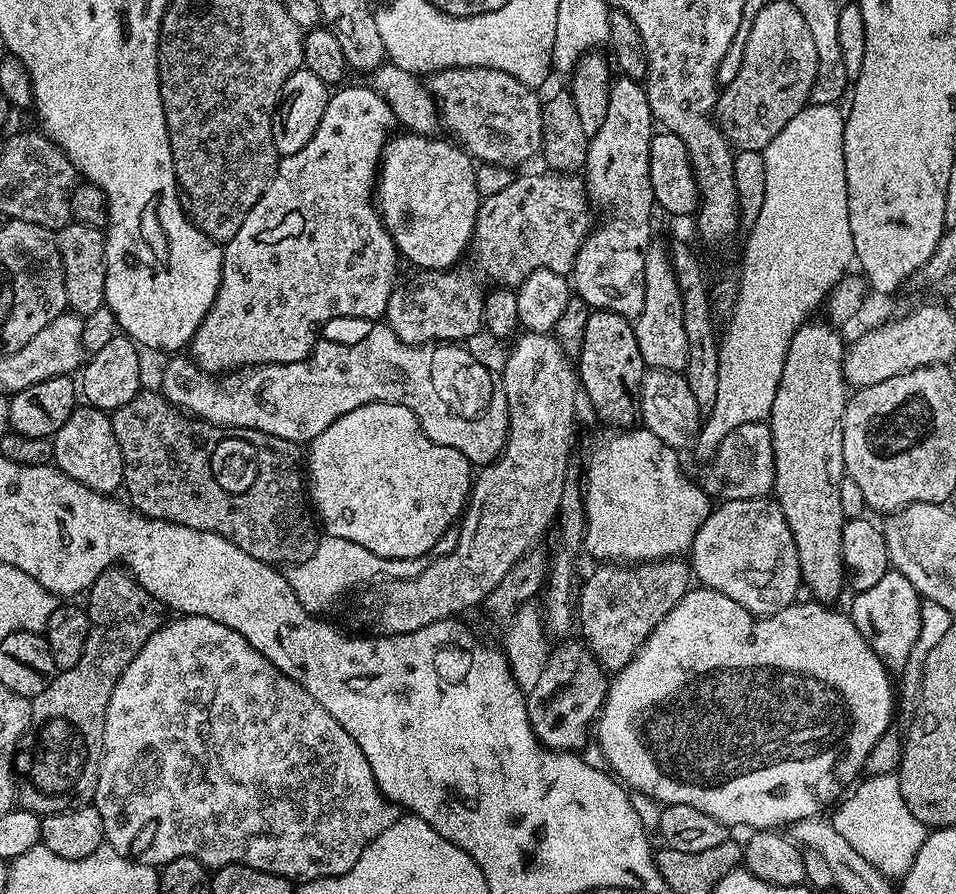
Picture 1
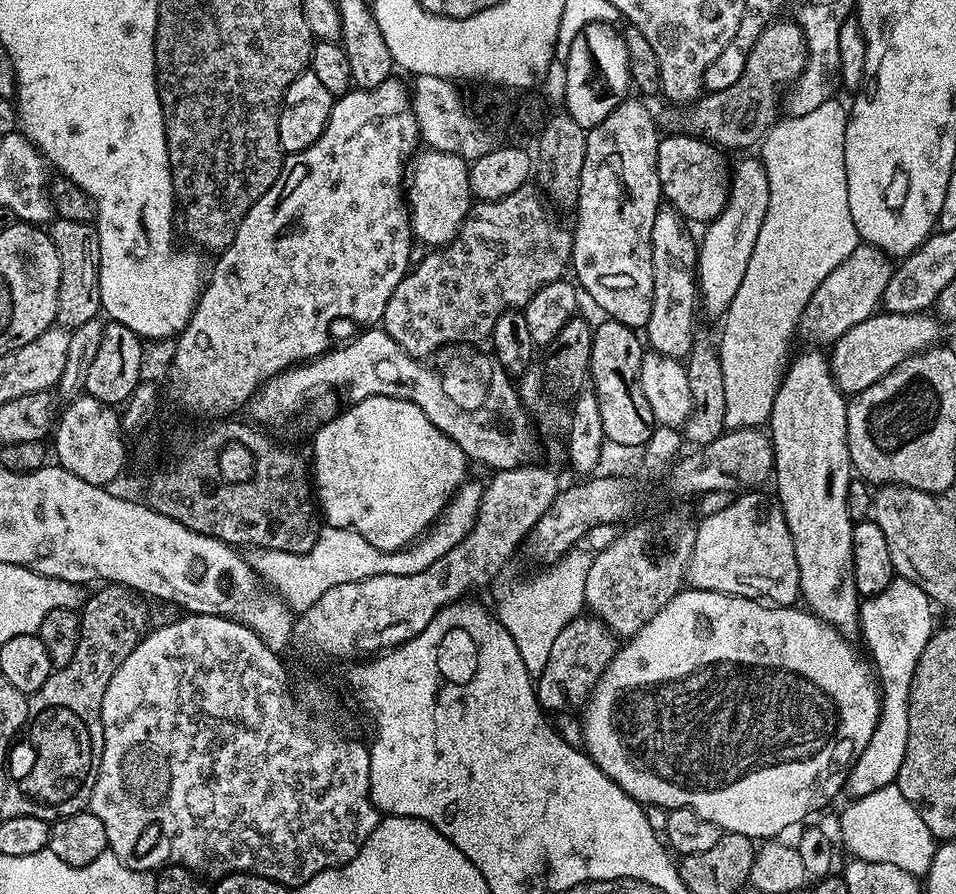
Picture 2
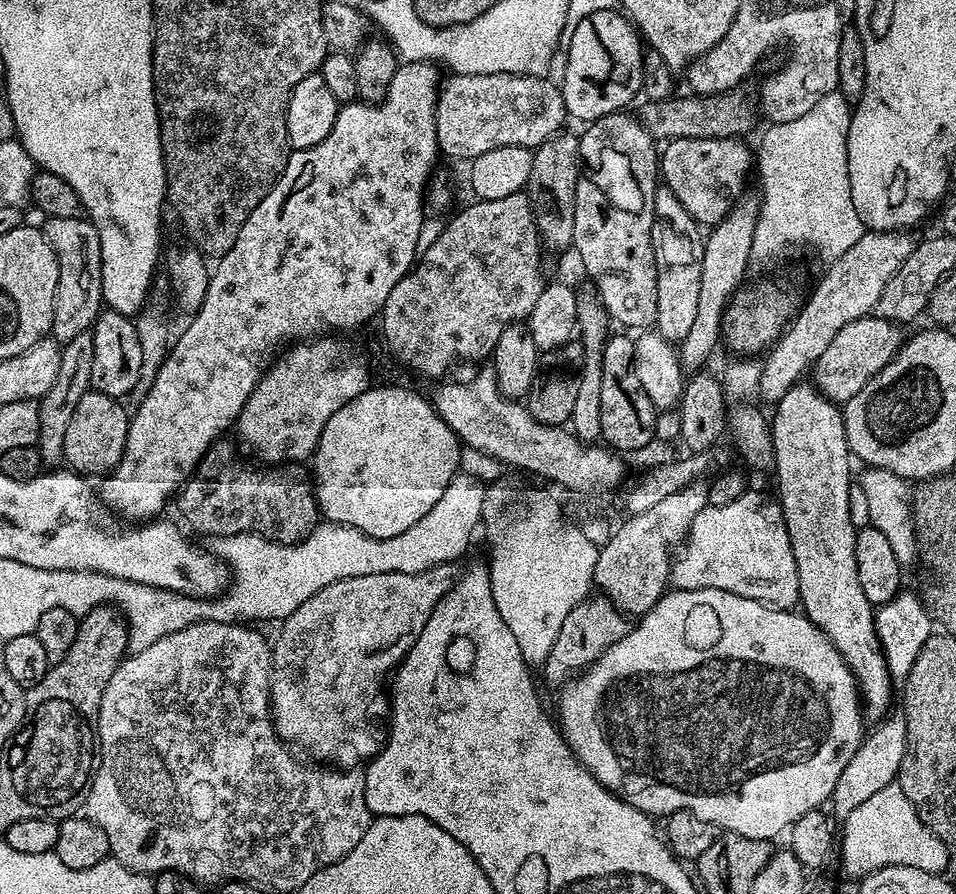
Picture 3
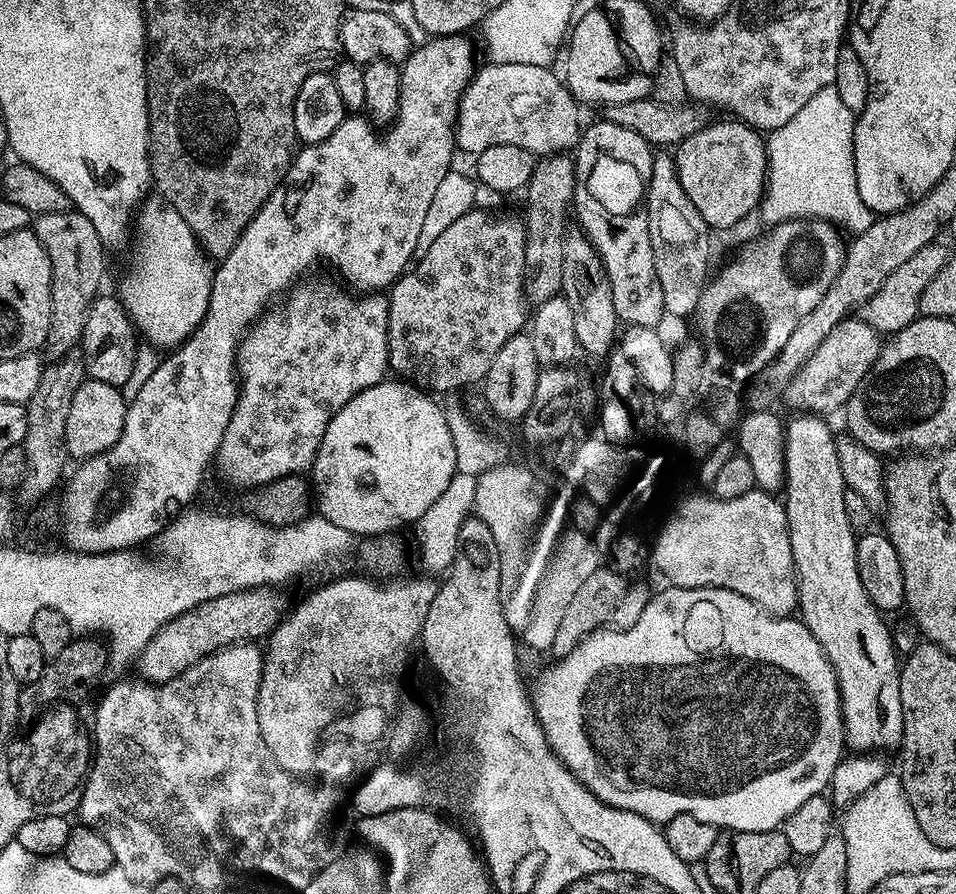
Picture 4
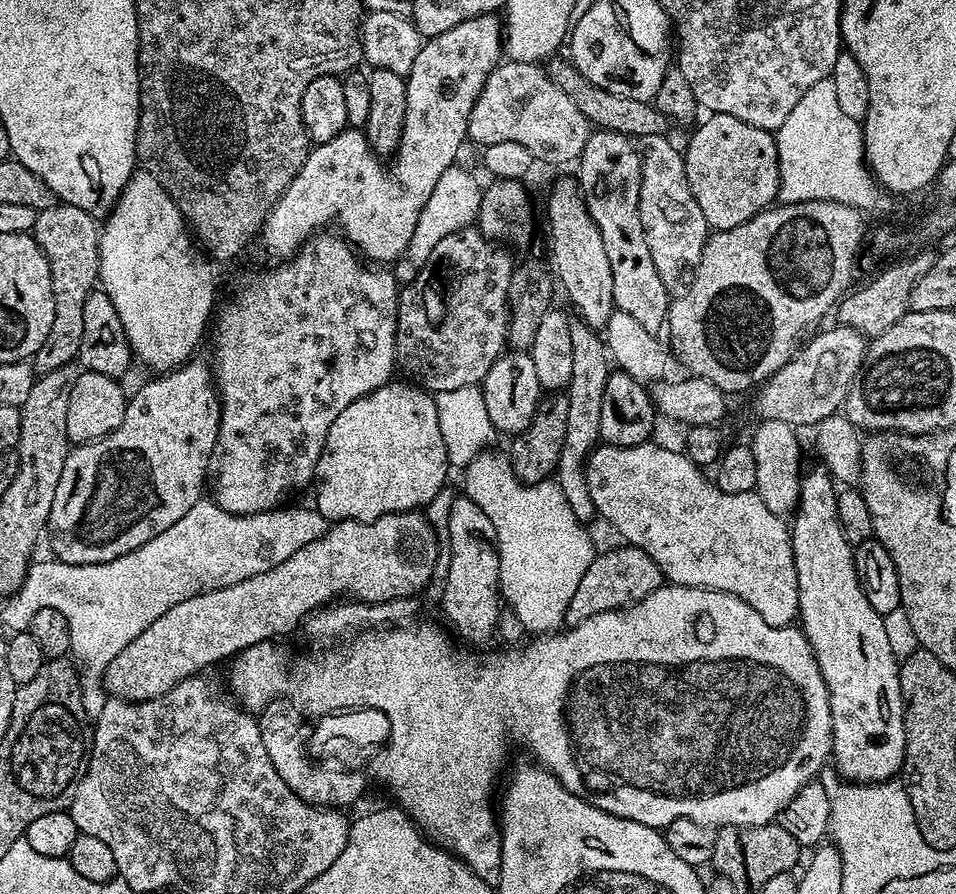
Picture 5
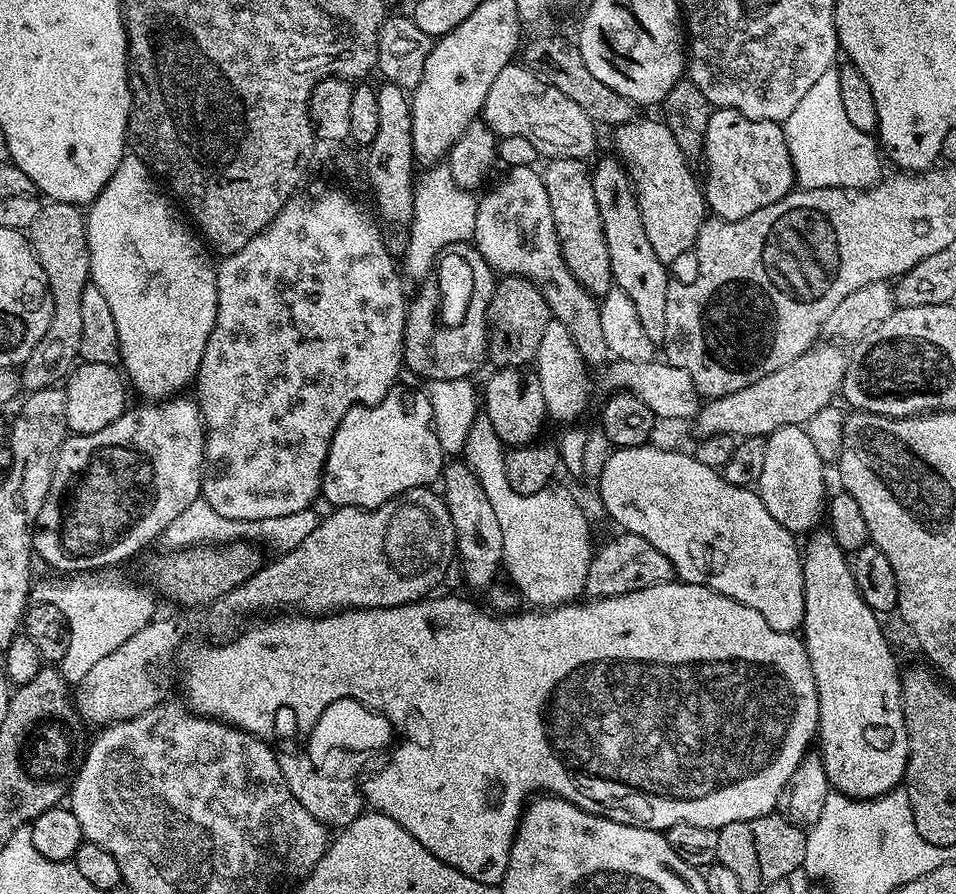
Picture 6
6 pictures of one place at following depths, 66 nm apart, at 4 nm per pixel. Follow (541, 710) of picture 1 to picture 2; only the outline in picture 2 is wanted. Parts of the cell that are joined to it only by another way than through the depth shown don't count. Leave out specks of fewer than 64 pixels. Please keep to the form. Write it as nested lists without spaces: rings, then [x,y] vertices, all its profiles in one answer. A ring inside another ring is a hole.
[[[581,614],[570,621],[555,639],[545,669],[534,684],[541,709],[548,714],[564,712],[567,708],[579,709],[592,695],[598,678],[602,678],[617,647],[617,637],[595,616]]]

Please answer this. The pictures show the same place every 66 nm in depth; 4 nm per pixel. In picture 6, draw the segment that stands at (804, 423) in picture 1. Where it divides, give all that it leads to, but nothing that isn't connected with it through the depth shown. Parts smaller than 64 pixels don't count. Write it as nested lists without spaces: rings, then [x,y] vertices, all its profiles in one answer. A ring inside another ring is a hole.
[[[827,530],[813,531],[807,540],[802,548],[802,639],[818,690],[818,753],[835,791],[852,800],[873,800],[901,787],[908,765],[908,731],[900,697],[902,672],[896,669],[896,656],[884,637],[881,617],[860,596],[849,557]]]

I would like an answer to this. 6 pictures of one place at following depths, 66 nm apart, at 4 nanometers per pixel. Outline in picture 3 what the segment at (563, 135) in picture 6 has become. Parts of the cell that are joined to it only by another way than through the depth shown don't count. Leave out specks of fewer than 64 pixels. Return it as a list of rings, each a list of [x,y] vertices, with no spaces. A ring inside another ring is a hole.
[[[522,74],[449,75],[436,97],[436,133],[440,151],[464,162],[502,146],[535,150],[565,127],[564,95],[544,76]]]

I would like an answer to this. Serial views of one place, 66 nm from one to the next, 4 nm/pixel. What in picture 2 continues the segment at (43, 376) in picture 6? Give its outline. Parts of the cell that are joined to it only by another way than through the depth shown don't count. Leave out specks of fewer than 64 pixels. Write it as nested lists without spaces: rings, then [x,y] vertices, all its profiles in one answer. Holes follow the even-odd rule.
[[[56,218],[51,221],[50,235],[54,242],[54,250],[58,250],[60,263],[56,319],[63,327],[71,330],[84,322],[97,319],[102,312],[98,290],[98,270],[100,269],[98,234],[92,224]]]

